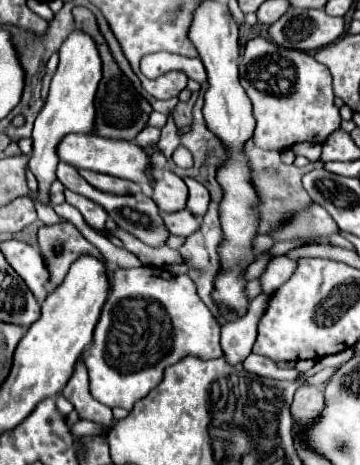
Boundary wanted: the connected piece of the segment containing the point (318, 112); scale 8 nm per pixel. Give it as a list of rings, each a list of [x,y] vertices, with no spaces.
[[[262,36],[252,38],[240,58],[240,84],[252,100],[256,130],[254,144],[262,150],[288,150],[296,142],[322,144],[340,128],[340,112],[334,106],[332,76],[326,66],[302,50],[282,48]]]

